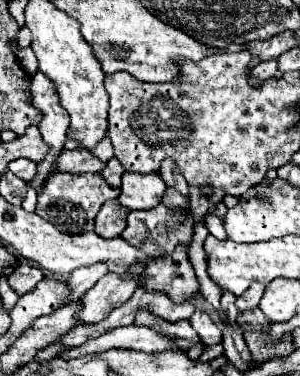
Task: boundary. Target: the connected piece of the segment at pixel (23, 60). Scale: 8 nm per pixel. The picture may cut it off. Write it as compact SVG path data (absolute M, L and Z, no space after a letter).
M31 47L19 49L17 56L20 66L28 75L33 76L37 71L38 61Z

